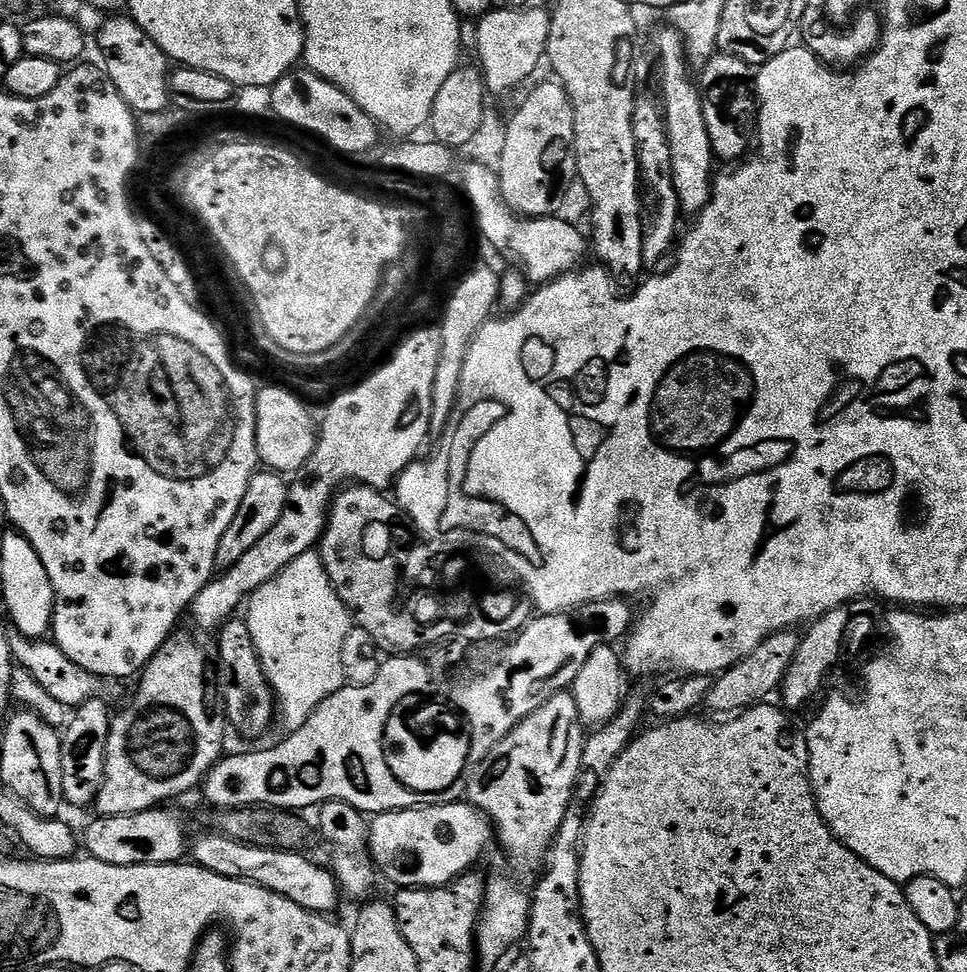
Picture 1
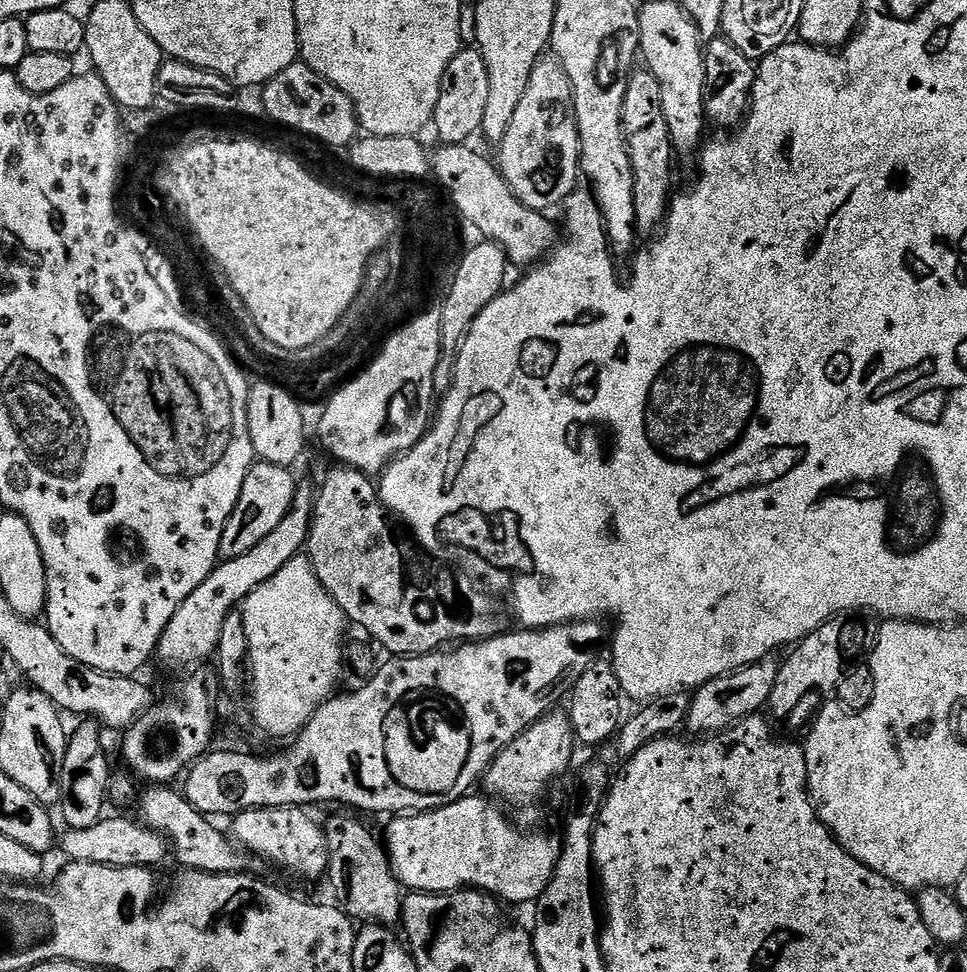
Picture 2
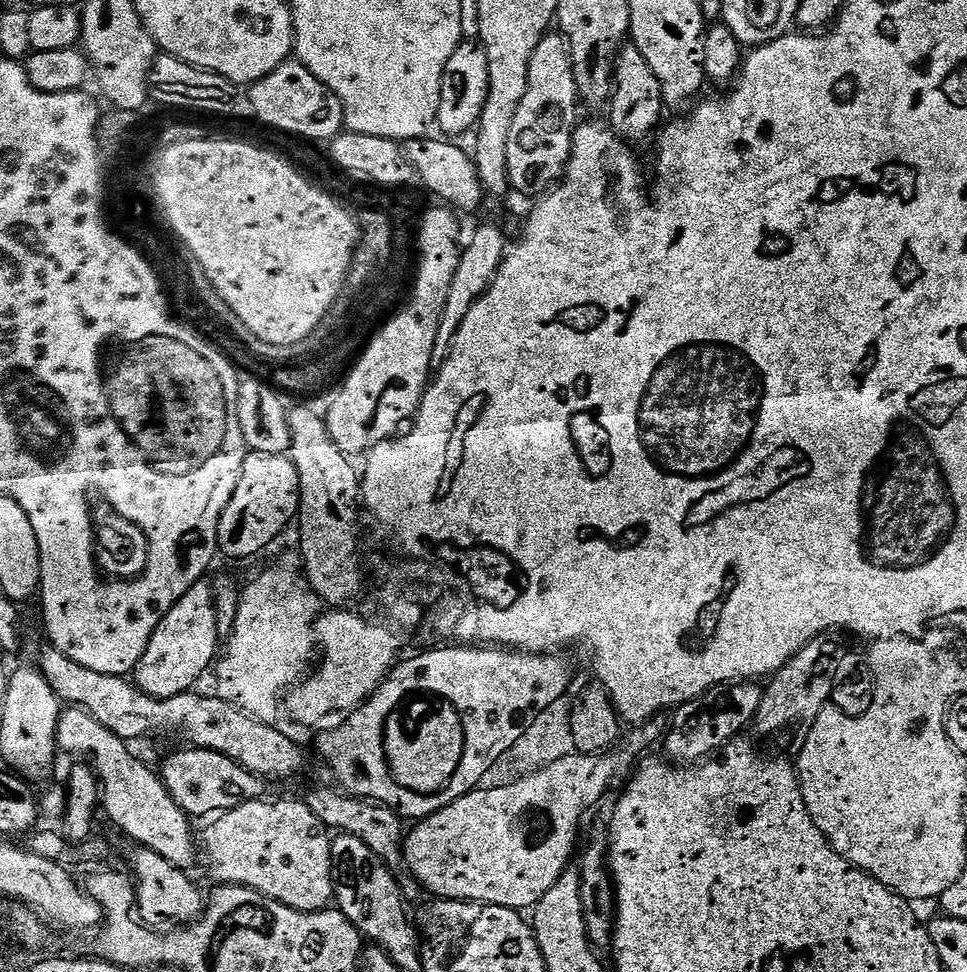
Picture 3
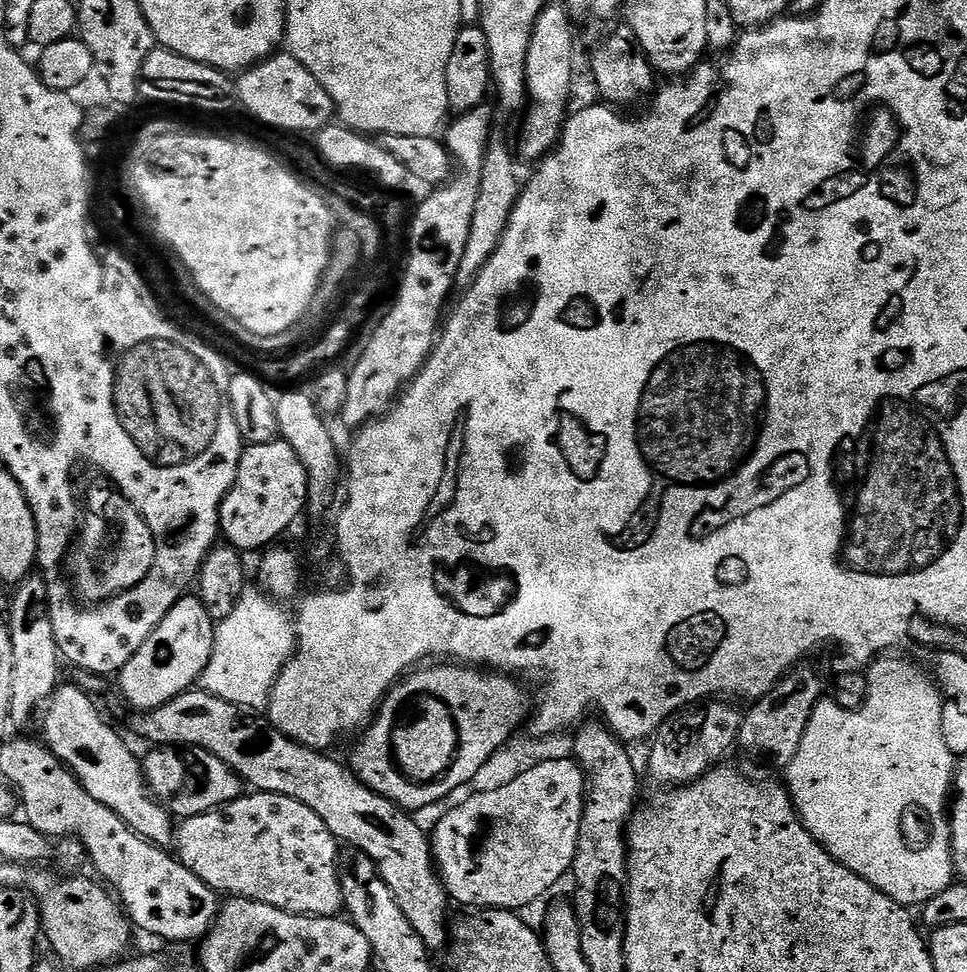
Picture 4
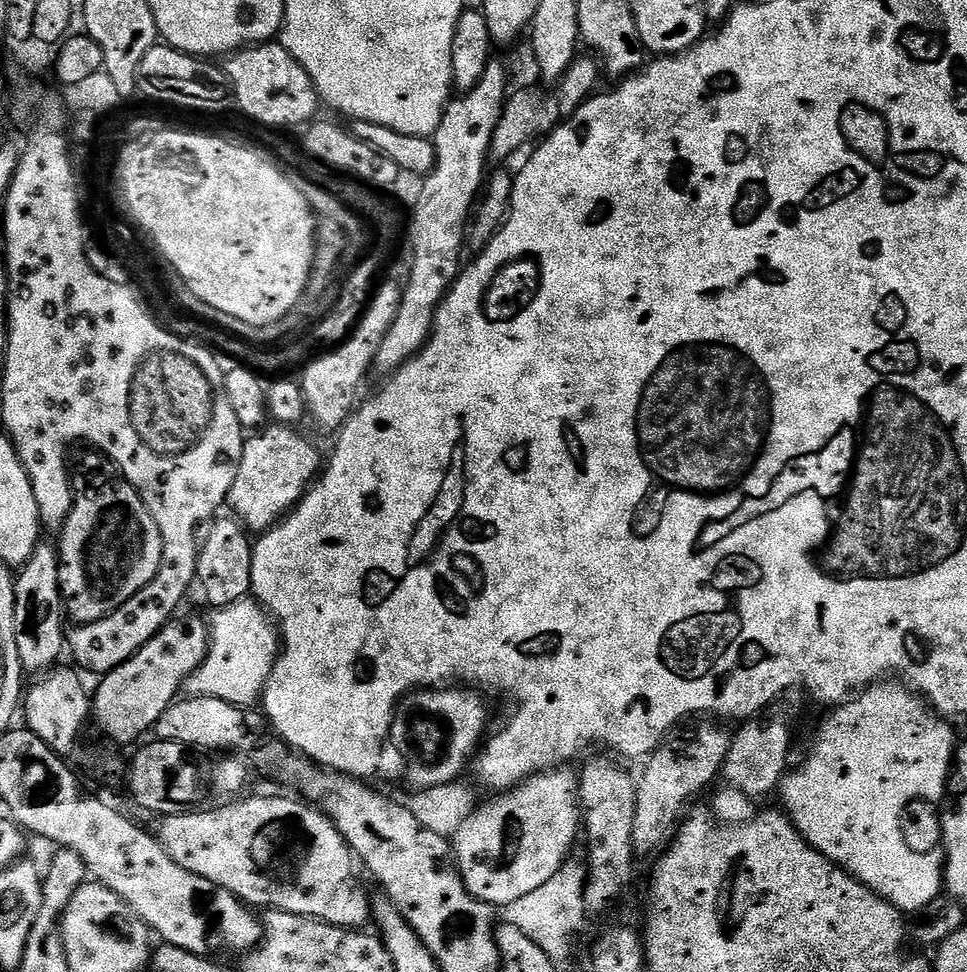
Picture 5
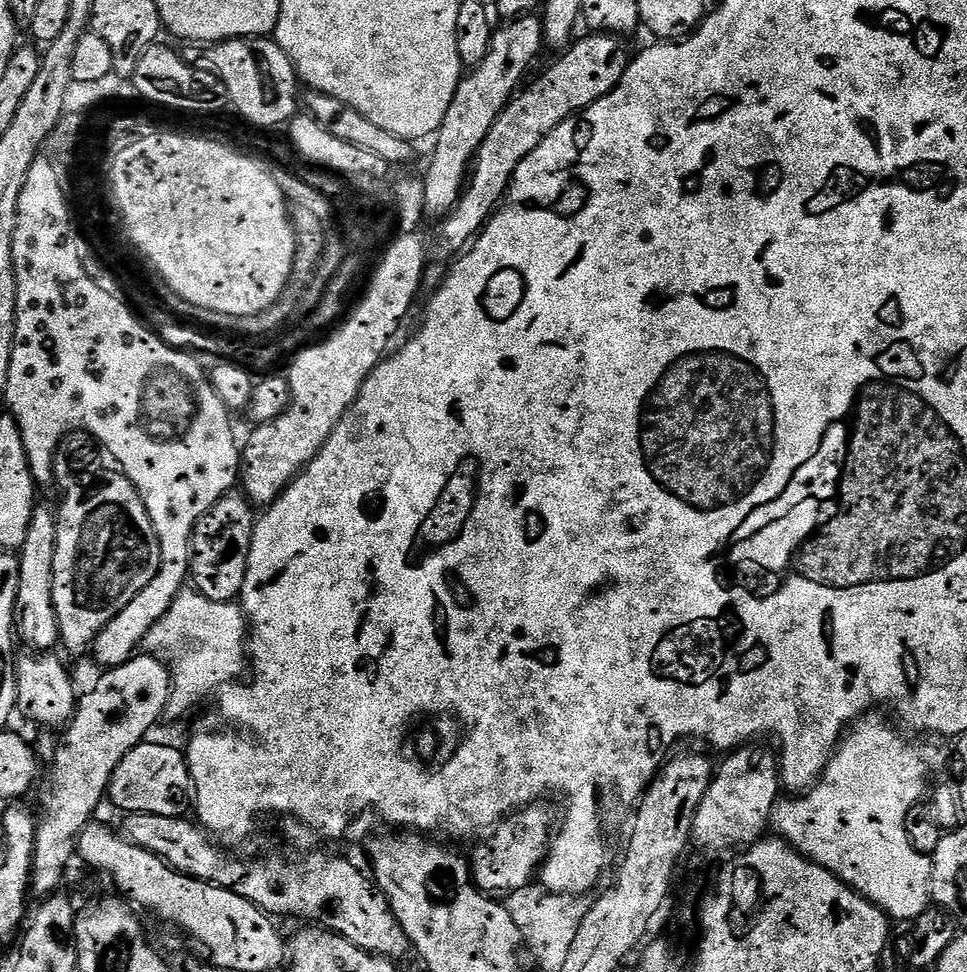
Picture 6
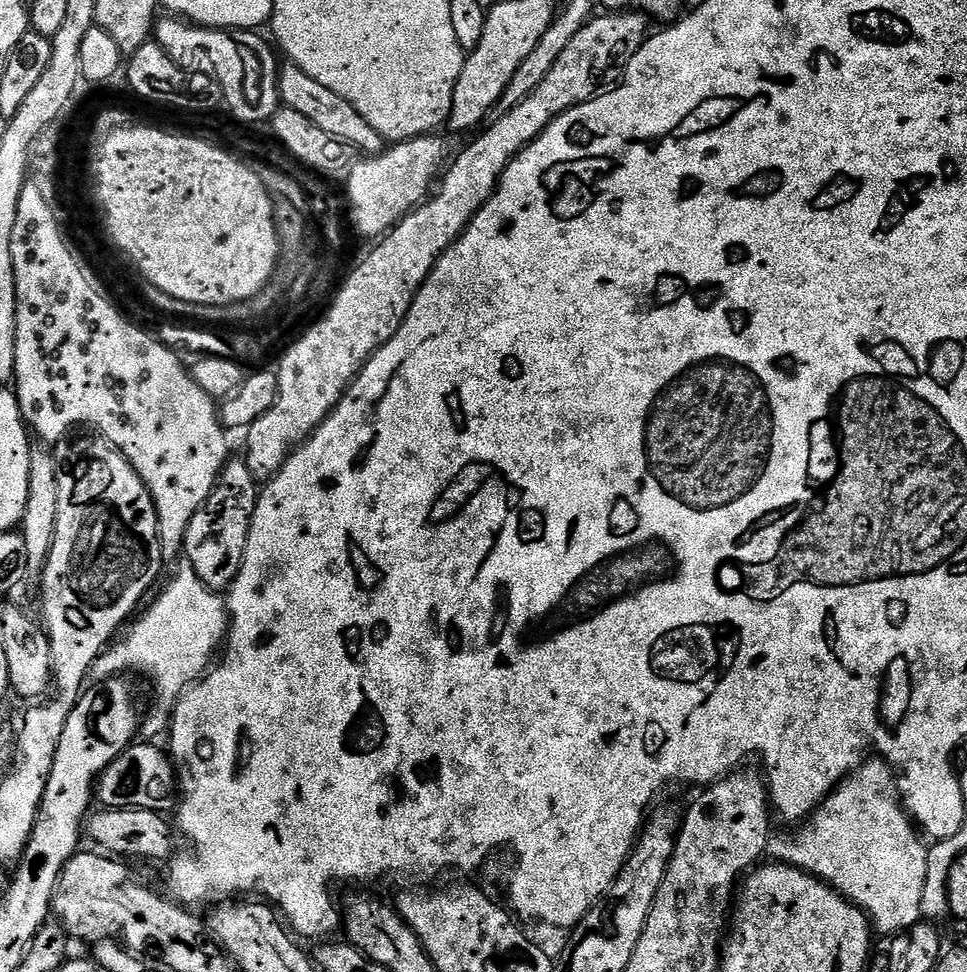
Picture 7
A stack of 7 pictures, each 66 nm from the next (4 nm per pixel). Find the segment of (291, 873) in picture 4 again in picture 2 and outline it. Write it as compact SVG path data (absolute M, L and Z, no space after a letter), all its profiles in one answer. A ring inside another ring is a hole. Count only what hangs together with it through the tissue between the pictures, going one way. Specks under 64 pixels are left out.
M300 806L295 808L251 808L234 817L231 821L230 832L241 848L261 861L269 860L270 863L277 864L278 867L285 868L288 872L293 872L300 880L316 880L319 876L321 879L328 871L328 847L324 830L319 823L315 824L304 812L307 811Z

